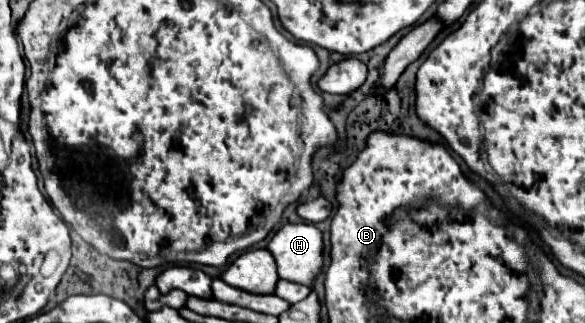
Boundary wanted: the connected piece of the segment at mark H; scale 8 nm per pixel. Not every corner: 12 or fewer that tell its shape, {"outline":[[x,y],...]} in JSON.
{"outline":[[285,224],[267,244],[279,276],[305,286],[323,270],[323,232]]}

